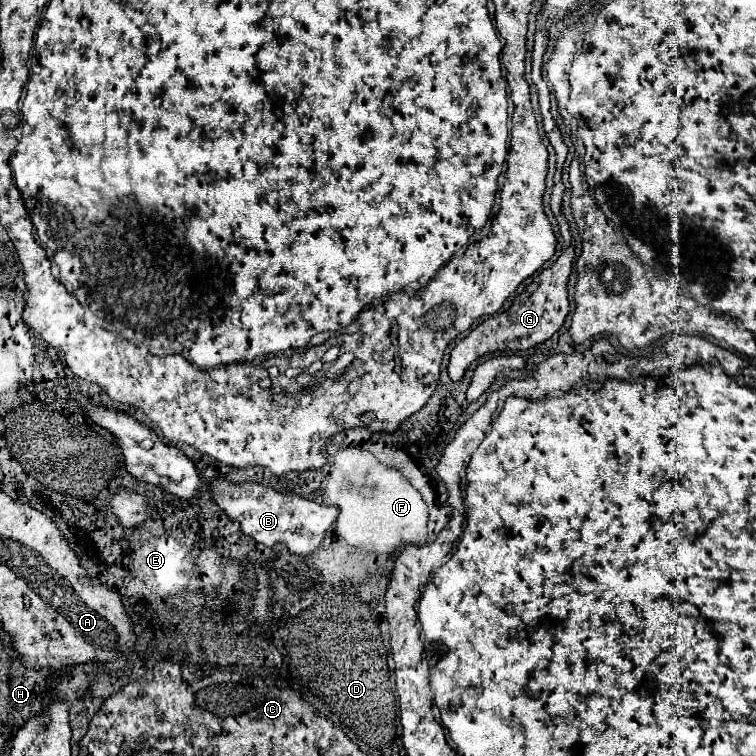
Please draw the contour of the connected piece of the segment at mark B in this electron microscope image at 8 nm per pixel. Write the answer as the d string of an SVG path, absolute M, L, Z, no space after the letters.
M216 477L212 481L204 479L204 485L210 491L214 503L232 521L238 521L248 537L266 547L274 547L274 543L284 543L296 555L310 555L312 551L316 551L324 539L326 529L336 521L338 515L336 507L320 505L294 493L280 493L270 485L260 485L256 481L230 483L222 477Z

